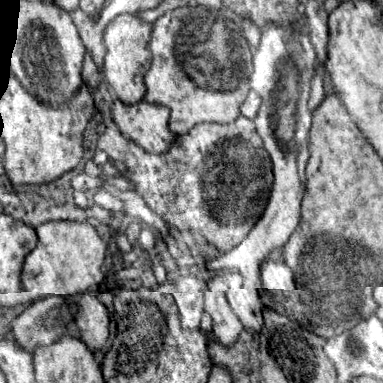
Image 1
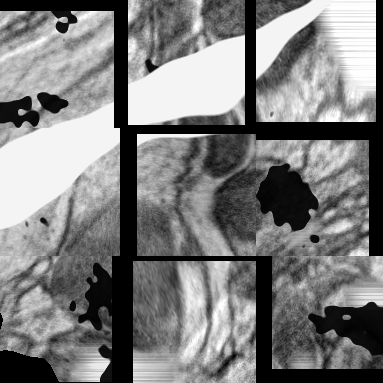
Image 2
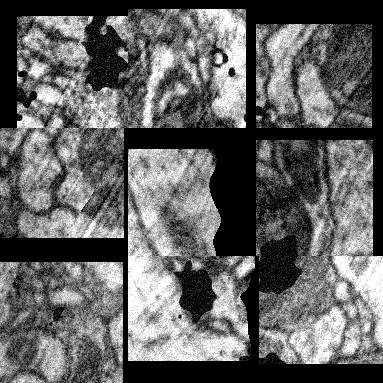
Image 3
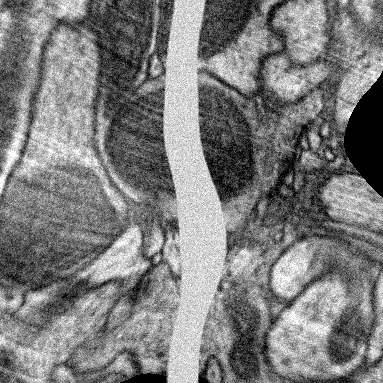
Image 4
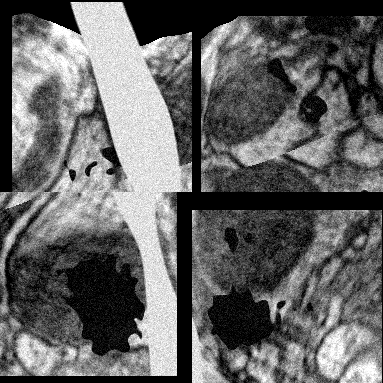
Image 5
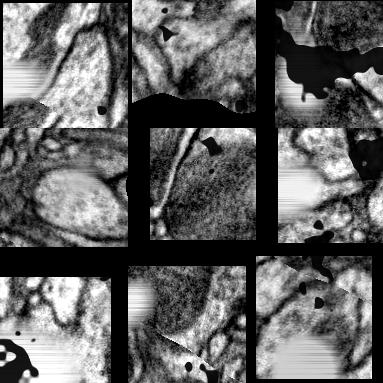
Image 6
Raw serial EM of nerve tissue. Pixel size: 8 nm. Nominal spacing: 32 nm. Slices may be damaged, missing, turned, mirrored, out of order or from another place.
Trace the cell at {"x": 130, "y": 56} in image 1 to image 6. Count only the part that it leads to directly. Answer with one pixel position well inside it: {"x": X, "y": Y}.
{"x": 327, "y": 141}

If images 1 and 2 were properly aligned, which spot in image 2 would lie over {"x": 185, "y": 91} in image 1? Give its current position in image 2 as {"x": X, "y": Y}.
{"x": 299, "y": 83}

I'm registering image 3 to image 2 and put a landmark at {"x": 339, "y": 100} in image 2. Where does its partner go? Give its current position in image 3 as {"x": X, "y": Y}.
{"x": 56, "y": 208}

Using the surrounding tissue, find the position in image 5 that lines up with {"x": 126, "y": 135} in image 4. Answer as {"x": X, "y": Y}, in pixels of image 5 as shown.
{"x": 224, "y": 218}

